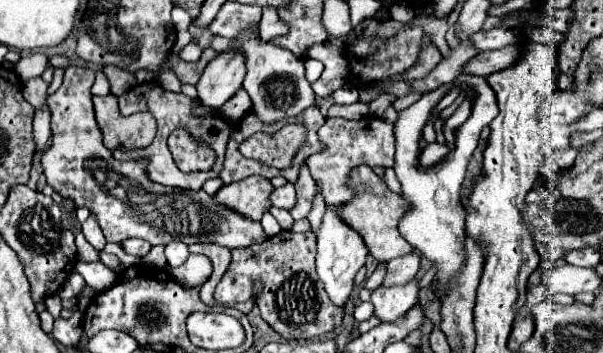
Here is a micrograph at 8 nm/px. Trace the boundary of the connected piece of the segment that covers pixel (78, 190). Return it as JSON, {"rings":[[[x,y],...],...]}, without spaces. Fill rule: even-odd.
{"rings":[[[67,67],[61,87],[47,97],[47,105],[51,109],[51,147],[41,157],[41,167],[47,177],[47,185],[55,189],[61,197],[67,197],[75,203],[75,207],[87,207],[91,215],[95,215],[103,235],[111,243],[121,243],[129,237],[139,237],[149,241],[151,245],[167,245],[169,241],[183,241],[187,245],[207,241],[207,243],[219,243],[225,247],[249,247],[253,243],[267,241],[267,233],[263,231],[263,225],[257,221],[245,221],[245,217],[237,217],[237,213],[229,213],[229,209],[221,209],[219,205],[213,205],[213,199],[203,191],[185,191],[185,189],[173,189],[159,185],[149,179],[145,167],[147,161],[115,161],[111,151],[101,141],[101,131],[97,127],[95,115],[93,115],[93,103],[91,103],[91,85],[95,79],[95,71],[87,67]]]}

